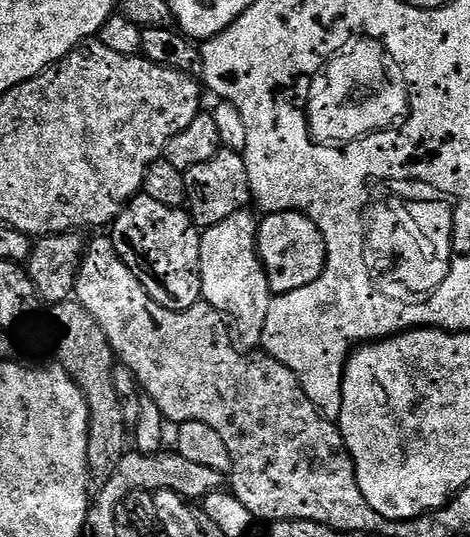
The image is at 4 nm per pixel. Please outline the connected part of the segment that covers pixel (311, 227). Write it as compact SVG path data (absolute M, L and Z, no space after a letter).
M271 212L264 219L257 226L257 256L267 276L270 293L282 296L303 286L311 286L325 269L325 239L319 226L301 212Z

